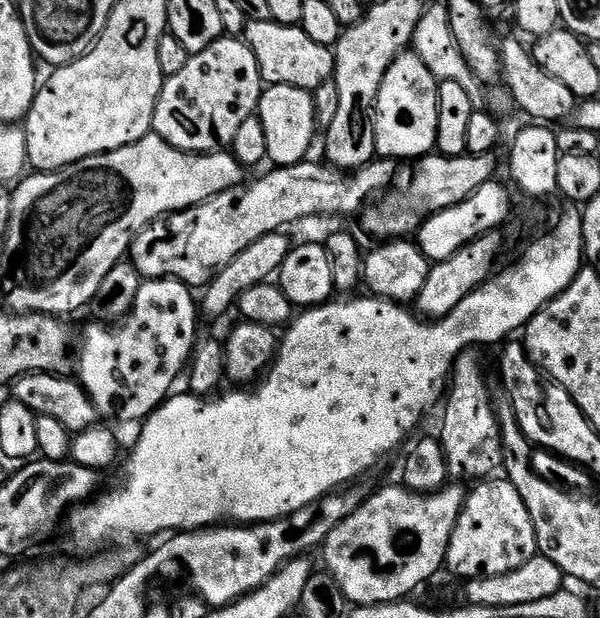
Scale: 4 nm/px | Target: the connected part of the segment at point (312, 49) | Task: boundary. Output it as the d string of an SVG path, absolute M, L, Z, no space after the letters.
M270 18L248 21L241 35L242 41L257 56L259 74L267 86L292 86L314 92L321 84L332 81L335 76L335 51L309 37L303 27L286 26L272 22Z

